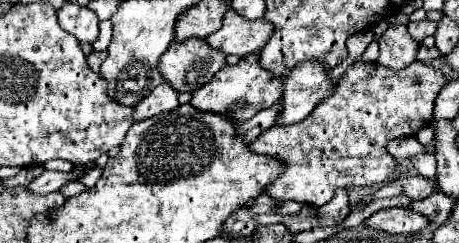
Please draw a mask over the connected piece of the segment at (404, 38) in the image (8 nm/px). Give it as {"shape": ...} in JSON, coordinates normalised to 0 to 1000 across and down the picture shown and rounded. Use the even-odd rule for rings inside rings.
{"shape":[[[854,103],[828,152],[828,235],[824,259],[854,284],[880,284],[906,251],[906,210],[915,177],[898,169],[885,103]]]}

